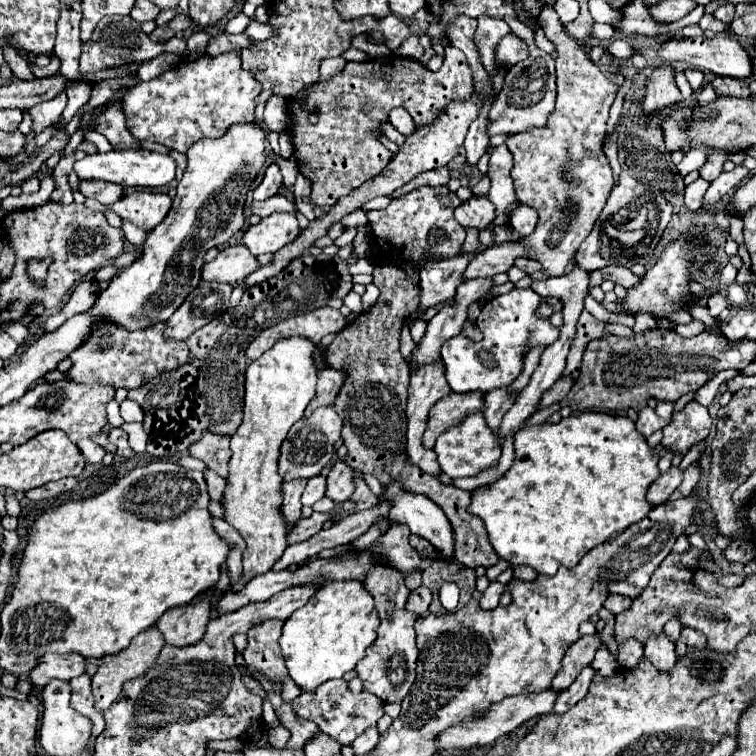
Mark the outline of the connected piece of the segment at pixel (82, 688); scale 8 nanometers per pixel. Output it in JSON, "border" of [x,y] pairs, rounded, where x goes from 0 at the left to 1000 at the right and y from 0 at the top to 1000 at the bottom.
{"border":[[[111,890],[111,893],[103,893],[101,898],[93,898],[90,901],[93,909],[95,909],[95,935],[114,946],[122,956],[124,956],[124,964],[122,964],[122,972],[130,975],[139,963],[139,952],[127,938],[124,938],[124,922],[122,922],[122,914],[119,914],[119,893]]]}

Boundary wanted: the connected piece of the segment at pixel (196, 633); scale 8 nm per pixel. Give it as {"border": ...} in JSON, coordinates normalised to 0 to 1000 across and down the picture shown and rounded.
{"border":[[[267,795],[251,803],[222,806],[209,819],[206,827],[222,853],[246,856],[259,853],[270,843],[275,821],[278,821],[278,798]]]}

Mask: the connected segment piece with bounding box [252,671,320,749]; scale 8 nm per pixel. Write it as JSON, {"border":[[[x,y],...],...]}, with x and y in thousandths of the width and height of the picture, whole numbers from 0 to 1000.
{"border":[[[333,888],[333,893],[347,903],[347,909],[352,911],[354,917],[354,925],[365,940],[365,946],[370,948],[373,959],[386,970],[378,991],[399,991],[413,975],[418,975],[418,970],[423,970],[423,964],[413,956],[413,954],[402,954],[402,951],[394,951],[389,943],[386,943],[386,935],[384,930],[376,930],[370,925],[370,911],[362,911],[362,906],[357,906],[354,898],[344,896],[339,888]]]}

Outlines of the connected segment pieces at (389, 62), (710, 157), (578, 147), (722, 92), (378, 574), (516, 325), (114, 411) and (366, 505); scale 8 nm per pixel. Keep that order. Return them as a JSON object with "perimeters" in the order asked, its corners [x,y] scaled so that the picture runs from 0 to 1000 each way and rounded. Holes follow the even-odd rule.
{"perimeters":[[[[598,60],[590,62],[590,75],[582,94],[569,94],[563,86],[558,86],[550,78],[513,73],[500,78],[484,78],[479,83],[458,83],[458,89],[447,97],[442,97],[431,107],[421,107],[415,112],[402,115],[394,126],[381,131],[381,176],[389,194],[389,205],[394,210],[397,229],[413,239],[413,255],[410,263],[421,274],[439,274],[450,261],[460,258],[471,247],[476,247],[481,239],[500,231],[508,218],[513,218],[513,210],[519,210],[519,202],[505,192],[505,187],[497,179],[508,179],[505,165],[513,163],[516,144],[534,142],[548,163],[553,168],[574,163],[577,152],[587,147],[587,142],[598,134],[614,134],[622,131],[627,123],[624,115],[624,97],[614,78],[614,70]],[[410,152],[421,155],[421,163],[410,163]]],[[[931,194],[931,202],[934,202],[934,216],[926,221],[926,234],[942,239],[955,229],[955,218],[963,213],[963,202],[942,200],[939,194]]],[[[730,7],[717,9],[712,30],[722,49],[735,60],[735,102],[738,131],[735,144],[717,171],[701,171],[688,179],[675,179],[669,194],[680,205],[677,237],[688,269],[712,279],[712,300],[704,311],[677,321],[661,321],[632,335],[614,358],[614,369],[651,366],[669,361],[685,340],[717,348],[728,366],[746,364],[749,351],[759,343],[767,321],[783,306],[799,269],[812,247],[812,231],[796,202],[802,160],[807,142],[820,120],[820,112],[807,107],[791,86],[770,67],[762,52],[751,49]]],[[[947,102],[942,107],[942,115],[952,128],[989,128],[992,126],[989,110],[974,102]]],[[[513,750],[495,753],[484,761],[481,776],[495,787],[497,806],[503,811],[503,832],[500,843],[487,856],[484,869],[476,872],[471,880],[474,896],[481,901],[481,911],[500,919],[508,930],[532,930],[532,925],[540,919],[548,898],[550,898],[550,837],[548,837],[548,821],[553,819],[548,811],[540,811],[534,806],[540,776],[534,774],[534,761],[526,755],[519,755]]],[[[680,382],[669,390],[653,393],[638,406],[638,414],[630,422],[630,430],[640,440],[635,454],[606,443],[585,456],[585,478],[590,485],[590,501],[603,520],[638,517],[646,520],[651,515],[675,509],[690,491],[690,467],[693,459],[728,456],[738,446],[738,433],[733,433],[725,422],[714,422],[709,417],[709,406],[714,401],[714,390],[704,382]]],[[[149,526],[140,538],[143,558],[148,565],[159,565],[164,557],[159,549],[157,533]]],[[[466,623],[466,626],[471,628],[471,649],[468,649],[468,655],[463,660],[471,665],[471,679],[497,671],[497,665],[503,663],[503,657],[489,649],[489,644],[484,642],[481,628],[476,628],[476,623]]]]}

